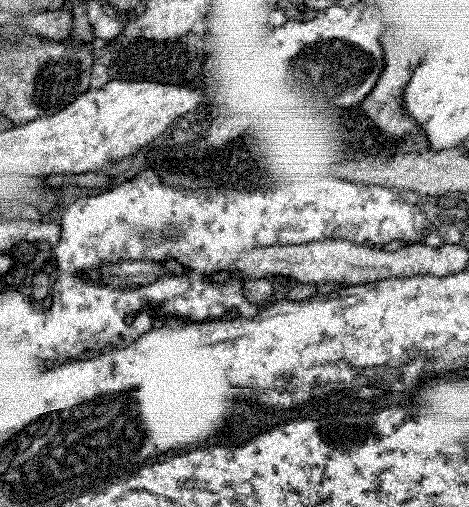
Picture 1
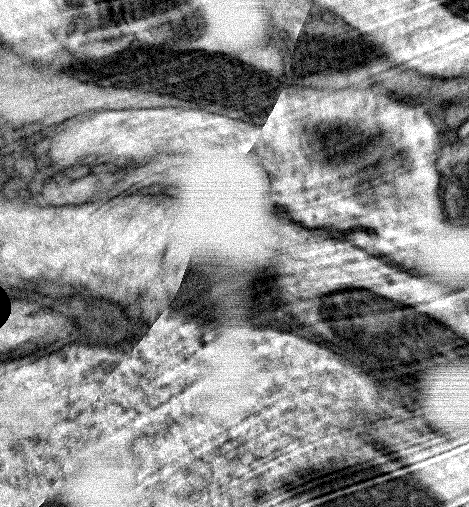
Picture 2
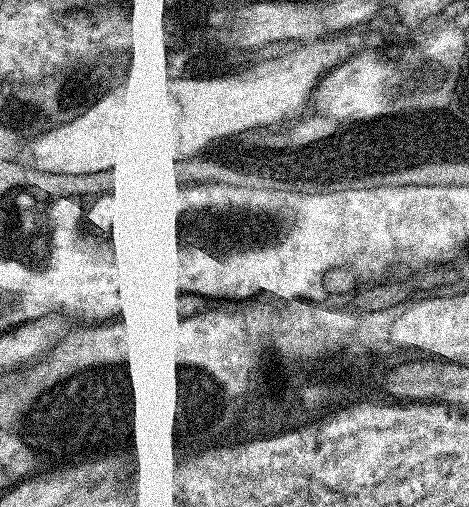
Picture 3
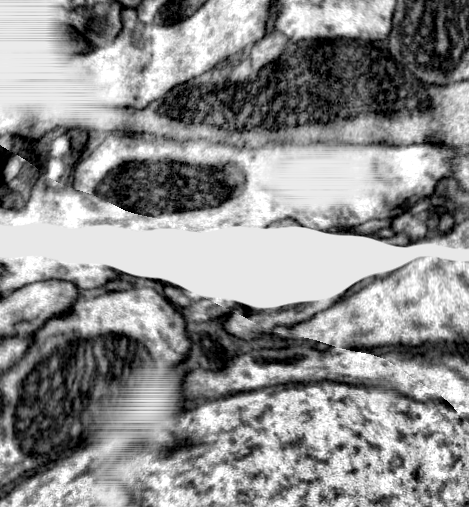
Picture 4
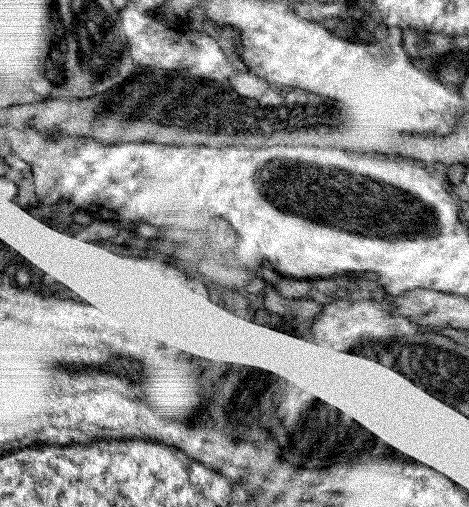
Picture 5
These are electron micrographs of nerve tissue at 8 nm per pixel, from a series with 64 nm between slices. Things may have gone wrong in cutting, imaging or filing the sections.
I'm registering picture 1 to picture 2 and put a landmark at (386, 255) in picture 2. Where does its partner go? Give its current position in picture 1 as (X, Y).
(115, 340)

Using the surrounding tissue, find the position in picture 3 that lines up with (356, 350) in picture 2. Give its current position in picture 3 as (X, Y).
(188, 439)

